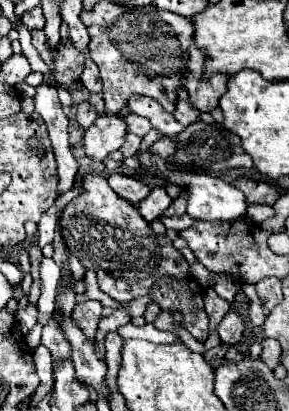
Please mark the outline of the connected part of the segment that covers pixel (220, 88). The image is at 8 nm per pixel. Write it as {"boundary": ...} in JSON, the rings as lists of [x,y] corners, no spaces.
{"boundary":[[[195,44],[189,50],[189,62],[187,62],[187,80],[183,88],[189,94],[189,102],[199,112],[211,112],[217,108],[219,98],[225,94],[227,88],[227,76],[211,76],[211,80],[201,78],[203,72],[203,54]]]}

